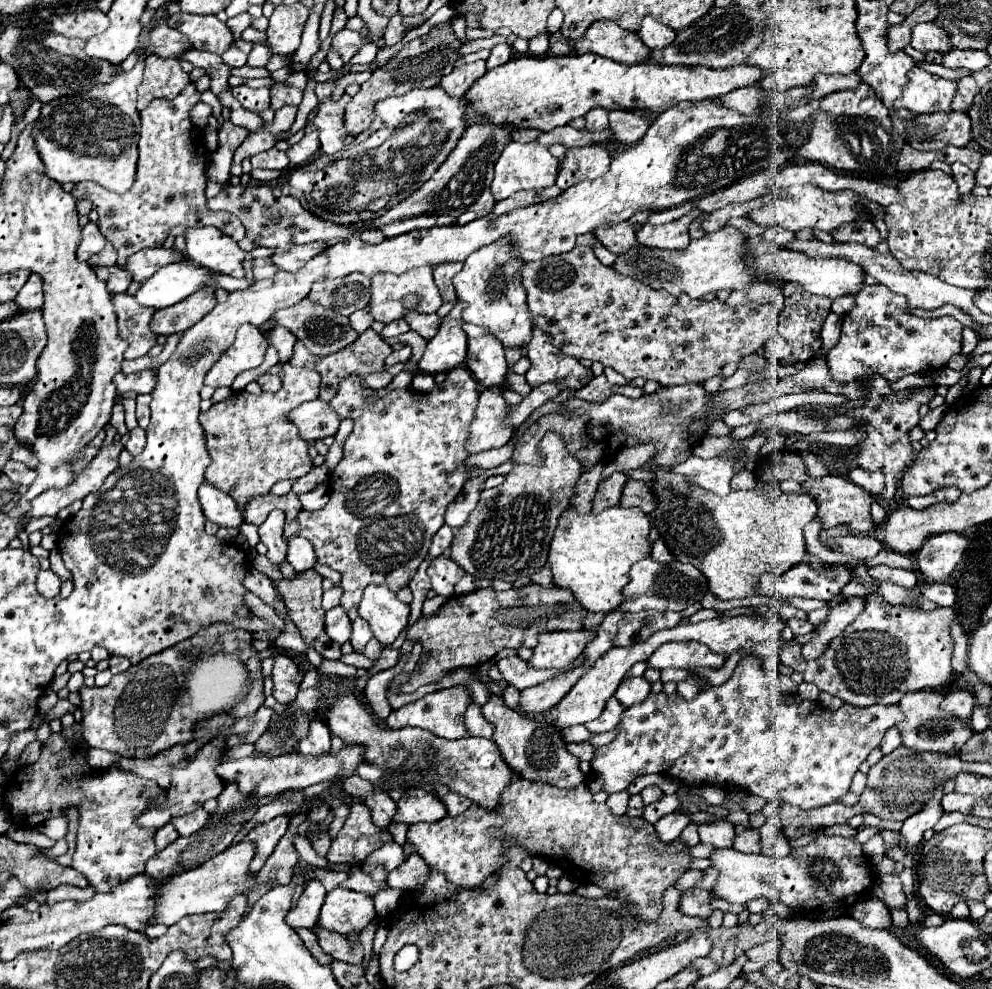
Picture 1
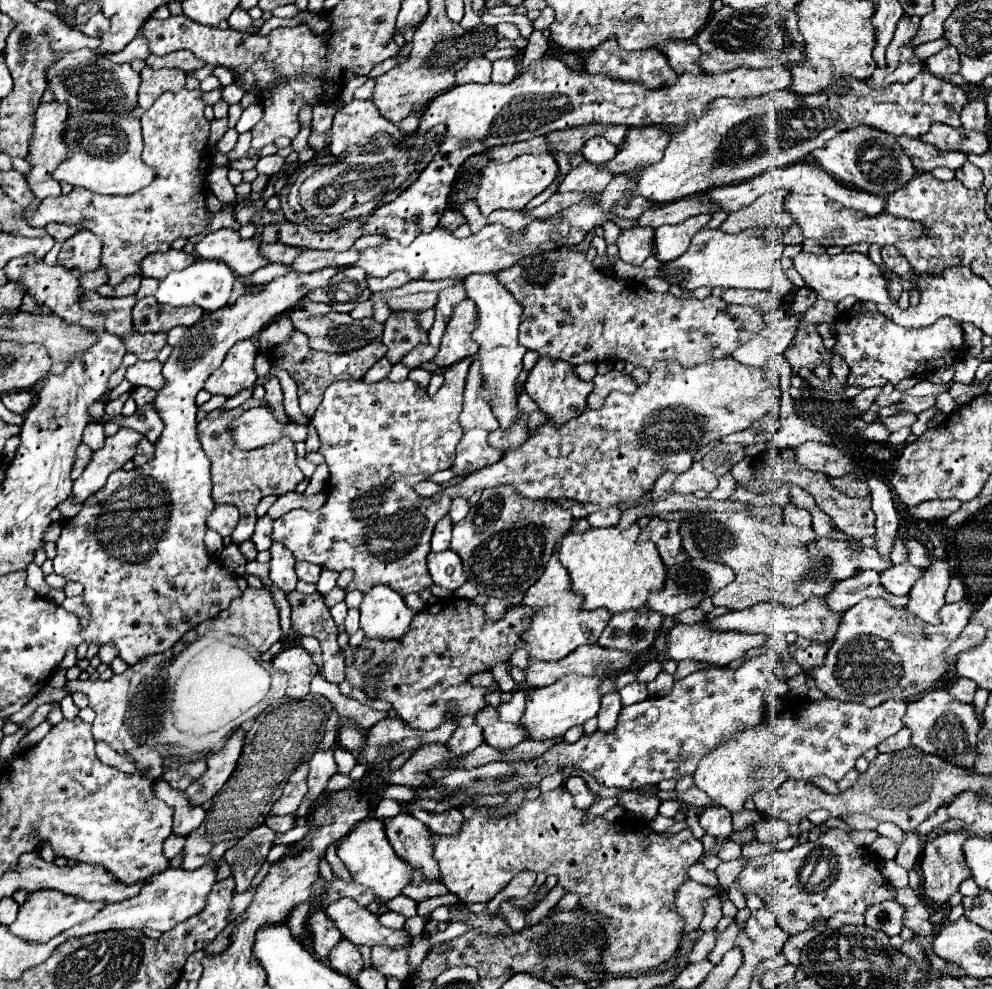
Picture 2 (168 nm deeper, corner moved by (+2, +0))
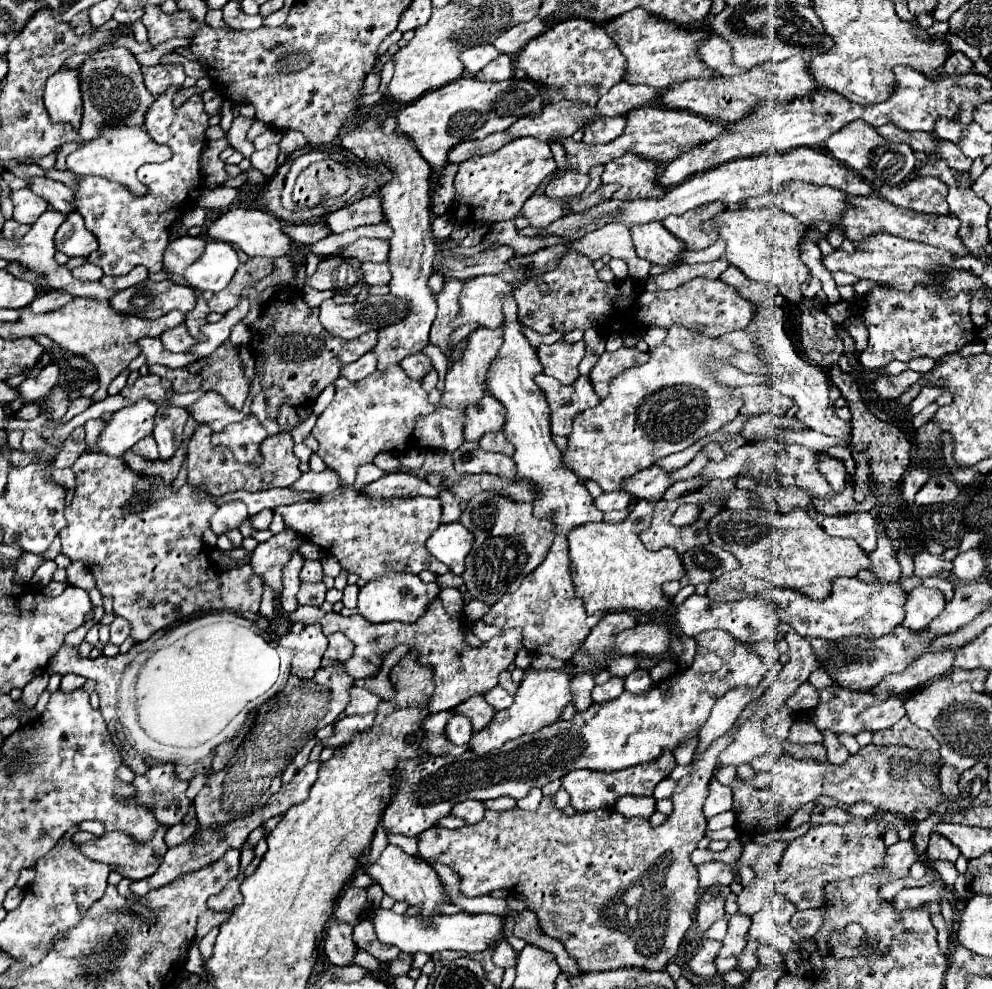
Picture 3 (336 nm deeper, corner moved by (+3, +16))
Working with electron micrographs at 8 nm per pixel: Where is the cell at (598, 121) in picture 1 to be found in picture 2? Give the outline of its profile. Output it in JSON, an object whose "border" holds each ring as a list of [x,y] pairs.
{"border":[[[595,136],[595,138],[591,138],[591,140],[585,142],[585,146],[583,146],[581,152],[583,152],[583,156],[585,156],[587,160],[597,162],[597,164],[603,164],[605,160],[611,160],[611,156],[615,156],[617,146],[609,144],[609,142],[607,142],[605,138],[601,138],[601,136]]]}

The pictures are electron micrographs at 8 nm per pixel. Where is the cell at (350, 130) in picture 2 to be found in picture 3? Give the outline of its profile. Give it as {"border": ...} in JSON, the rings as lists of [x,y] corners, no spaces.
{"border":[[[366,118],[360,128],[352,130],[342,138],[342,146],[352,150],[362,162],[370,168],[378,168],[386,164],[392,172],[392,180],[382,184],[378,196],[382,198],[382,212],[386,224],[394,230],[390,238],[390,292],[398,298],[410,302],[410,314],[394,326],[378,330],[378,342],[372,352],[378,358],[378,370],[386,370],[390,364],[400,364],[406,356],[418,354],[428,344],[428,332],[436,316],[436,300],[432,290],[428,288],[428,278],[432,274],[432,262],[436,256],[436,242],[432,238],[428,208],[430,208],[430,176],[432,166],[416,152],[414,144],[396,134],[384,134],[380,128],[380,118]]]}

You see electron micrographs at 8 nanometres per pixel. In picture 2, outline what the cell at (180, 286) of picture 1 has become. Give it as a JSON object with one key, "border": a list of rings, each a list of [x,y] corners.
{"border":[[[197,260],[191,266],[183,268],[183,270],[173,270],[169,272],[157,286],[157,292],[153,294],[155,300],[159,304],[169,304],[169,306],[189,306],[189,304],[197,304],[201,306],[205,312],[213,312],[221,306],[227,304],[231,288],[235,282],[235,274],[223,266],[217,260]]]}

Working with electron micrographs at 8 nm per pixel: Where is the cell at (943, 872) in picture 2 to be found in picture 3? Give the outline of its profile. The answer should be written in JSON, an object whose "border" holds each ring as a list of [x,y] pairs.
{"border":[[[932,834],[930,836],[930,846],[928,846],[928,860],[950,860],[956,862],[956,858],[960,856],[958,848],[954,848],[954,844],[950,844],[950,840],[946,840],[944,836]]]}

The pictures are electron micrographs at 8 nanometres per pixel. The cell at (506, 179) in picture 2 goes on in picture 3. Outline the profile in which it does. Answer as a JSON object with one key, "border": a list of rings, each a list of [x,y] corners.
{"border":[[[516,138],[496,150],[494,154],[472,156],[458,166],[454,178],[456,196],[452,200],[452,218],[460,224],[468,222],[502,222],[516,218],[524,202],[536,192],[536,188],[556,170],[556,162],[548,142],[534,138]]]}

